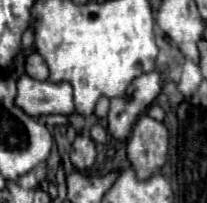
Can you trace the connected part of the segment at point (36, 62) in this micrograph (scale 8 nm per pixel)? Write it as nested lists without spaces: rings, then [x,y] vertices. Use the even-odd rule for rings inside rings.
[[[32,53],[28,59],[26,59],[26,73],[32,75],[34,79],[48,79],[48,65],[46,61],[38,55],[38,53]]]

